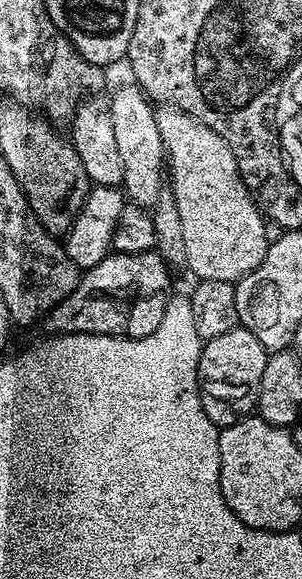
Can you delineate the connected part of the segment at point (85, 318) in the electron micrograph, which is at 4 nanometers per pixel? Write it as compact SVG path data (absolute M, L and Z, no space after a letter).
M155 250L142 253L110 253L98 265L87 268L76 282L74 290L58 306L49 311L43 320L45 332L52 335L69 335L70 333L95 333L96 335L123 335L126 339L141 339L154 329L158 329L164 312L165 296L168 291L169 268L161 255Z

